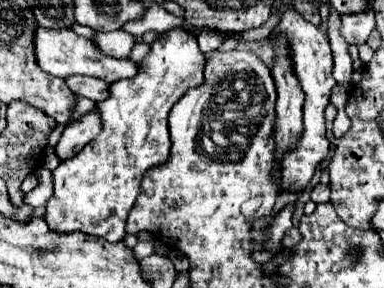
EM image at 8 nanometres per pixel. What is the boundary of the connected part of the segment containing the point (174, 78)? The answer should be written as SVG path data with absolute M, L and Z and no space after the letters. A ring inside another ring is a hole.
M173 27L165 33L161 33L147 53L147 57L139 63L139 71L131 79L121 79L109 85L109 97L95 105L95 109L101 115L101 133L87 143L73 159L67 159L53 171L55 181L55 193L47 201L47 215L45 221L49 223L49 229L57 233L71 233L71 231L83 231L87 235L103 237L111 243L121 241L125 231L125 221L135 205L135 199L139 197L141 189L141 177L149 167L161 165L165 157L169 157L171 141L169 141L169 129L167 129L167 115L171 107L185 95L187 89L199 87L203 83L203 67L205 67L205 55L201 53L197 45L197 37L185 29L185 27ZM141 123L149 125L149 135L141 133Z

